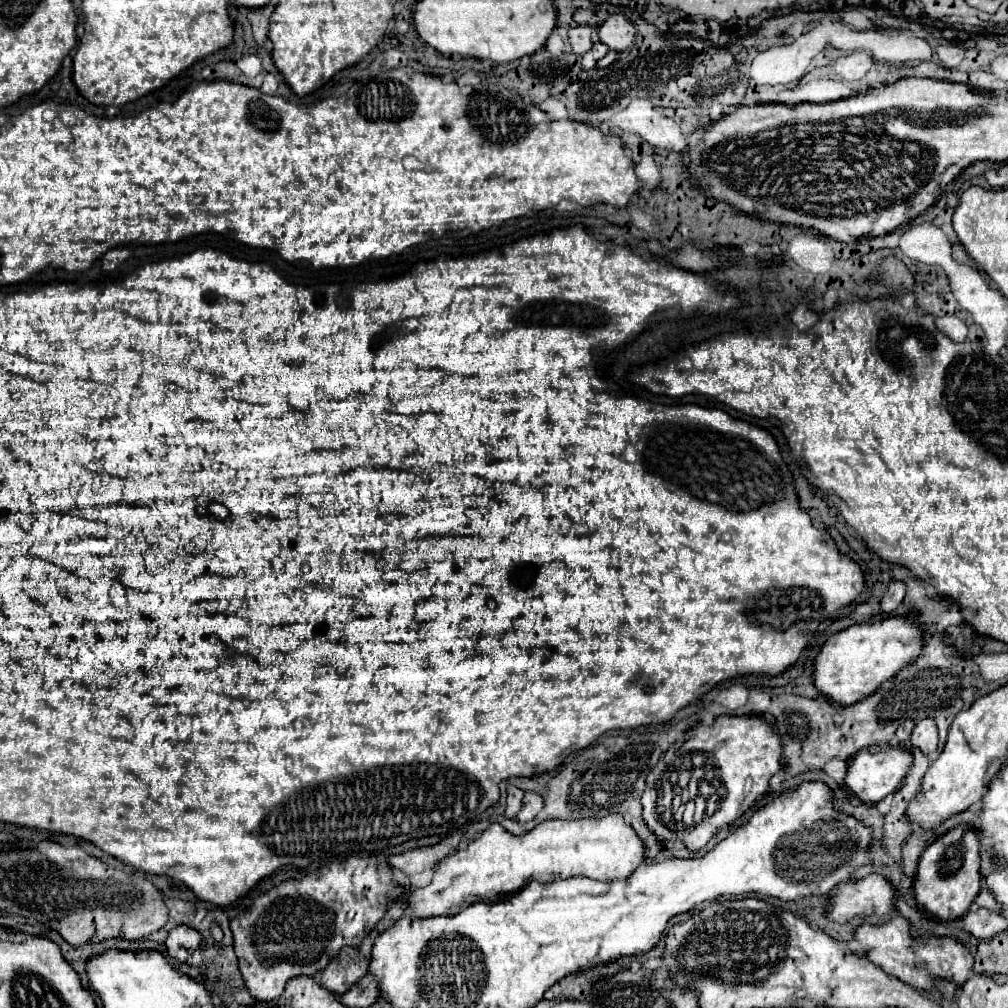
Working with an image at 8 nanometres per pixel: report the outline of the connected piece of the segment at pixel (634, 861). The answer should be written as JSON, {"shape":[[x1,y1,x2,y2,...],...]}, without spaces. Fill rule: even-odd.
{"shape":[[618,814,570,822,546,820,520,836,510,834,494,822,464,850,456,850,440,860,434,868,432,882,402,896,402,902,412,918,450,916,474,902,500,902,500,896,514,894,534,880,542,884,576,876,604,882,626,880,644,862,644,842,638,840,638,834]]}

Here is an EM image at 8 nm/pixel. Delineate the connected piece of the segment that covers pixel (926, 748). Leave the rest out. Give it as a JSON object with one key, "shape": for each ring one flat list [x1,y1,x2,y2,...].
{"shape":[[932,718,918,720,912,730,912,746,922,752,934,752,938,746,938,728]]}

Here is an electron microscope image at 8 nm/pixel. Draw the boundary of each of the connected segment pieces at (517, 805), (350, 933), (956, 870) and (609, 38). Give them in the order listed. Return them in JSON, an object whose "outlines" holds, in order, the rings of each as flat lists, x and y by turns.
{"outlines":[[[508,786,508,806,506,806,506,818,516,818,516,814,522,808,522,796,524,792,516,786]],[[374,856,348,858,346,862,330,864,304,876,300,882,288,880,268,890,264,896,258,896,248,912,238,914,230,922,240,972,252,998,260,1002,270,1002,282,994,282,988,290,976,316,976,338,954,342,946,358,946,384,916,390,900,394,900,394,896,398,896,400,892,402,886,392,878,386,858]],[[958,824,950,832,936,838,920,856,914,878,914,894,920,906,940,920,956,920,964,916,980,892,980,834,974,828]],[[612,14,598,28,598,34,600,34,600,42,604,42,610,50,622,52,634,44,636,28,624,14]]]}

